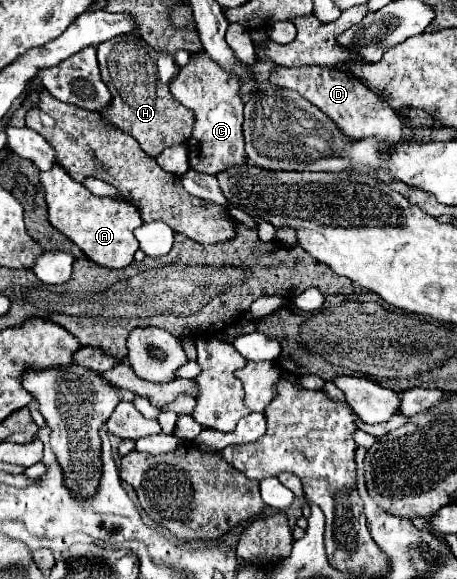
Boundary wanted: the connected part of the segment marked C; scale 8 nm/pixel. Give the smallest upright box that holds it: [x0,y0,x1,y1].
[170,52,246,174]

